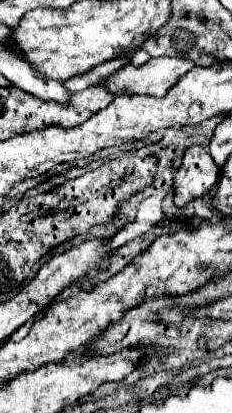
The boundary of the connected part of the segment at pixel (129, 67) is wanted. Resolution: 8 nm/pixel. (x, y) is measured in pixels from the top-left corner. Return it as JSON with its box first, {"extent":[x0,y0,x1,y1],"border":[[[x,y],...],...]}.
{"extent":[102,58,194,98],"border":[[[150,58],[142,66],[128,62],[116,70],[116,74],[110,74],[102,86],[114,98],[132,94],[164,96],[190,68],[194,68],[194,64],[182,58]]]}

